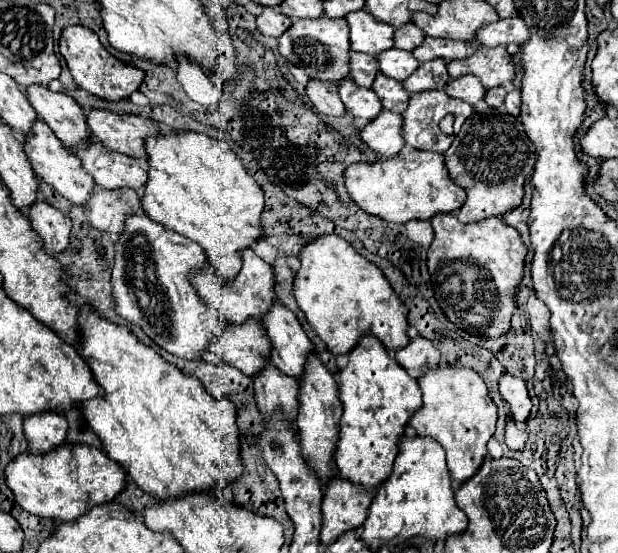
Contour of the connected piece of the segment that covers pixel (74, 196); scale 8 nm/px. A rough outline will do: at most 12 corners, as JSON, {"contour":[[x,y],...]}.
{"contour":[[38,120],[24,152],[38,178],[76,206],[96,184]]}

